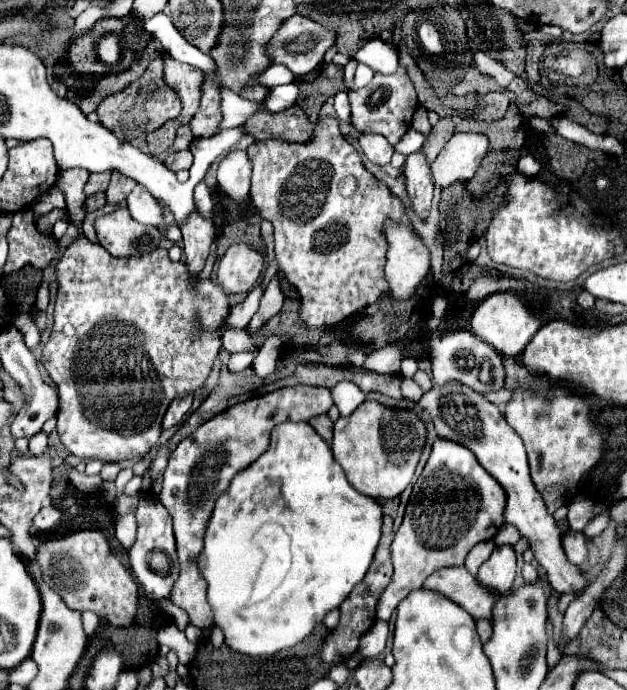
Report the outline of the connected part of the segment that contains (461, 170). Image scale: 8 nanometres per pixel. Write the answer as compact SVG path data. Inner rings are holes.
M455 133L431 163L433 183L443 189L453 183L469 181L487 155L487 147L489 139L481 133Z

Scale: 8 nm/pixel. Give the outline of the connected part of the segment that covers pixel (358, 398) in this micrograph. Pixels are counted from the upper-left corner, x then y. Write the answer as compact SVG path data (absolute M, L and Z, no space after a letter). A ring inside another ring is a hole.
M339 381L333 387L329 387L331 395L333 395L333 405L339 409L339 415L351 415L363 401L365 401L365 393L351 381Z

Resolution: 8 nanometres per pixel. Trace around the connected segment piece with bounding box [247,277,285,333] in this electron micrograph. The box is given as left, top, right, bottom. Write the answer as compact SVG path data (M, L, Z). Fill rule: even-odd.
M277 277L269 283L269 287L265 289L265 293L263 293L263 297L261 297L261 305L259 305L259 309L257 309L257 313L253 315L253 319L251 319L251 323L247 325L247 333L253 333L253 331L257 331L261 325L265 325L273 315L277 315L279 311L281 311L281 307L283 307L283 293L281 293L281 289L279 289L279 281L277 281Z

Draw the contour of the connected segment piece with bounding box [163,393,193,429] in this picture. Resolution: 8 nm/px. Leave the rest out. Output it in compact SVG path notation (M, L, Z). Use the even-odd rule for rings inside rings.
M193 393L177 395L177 399L173 399L173 403L169 405L169 409L167 409L165 417L163 417L163 429L169 429L169 427L177 425L183 419L183 415L189 411L191 401L193 401Z

